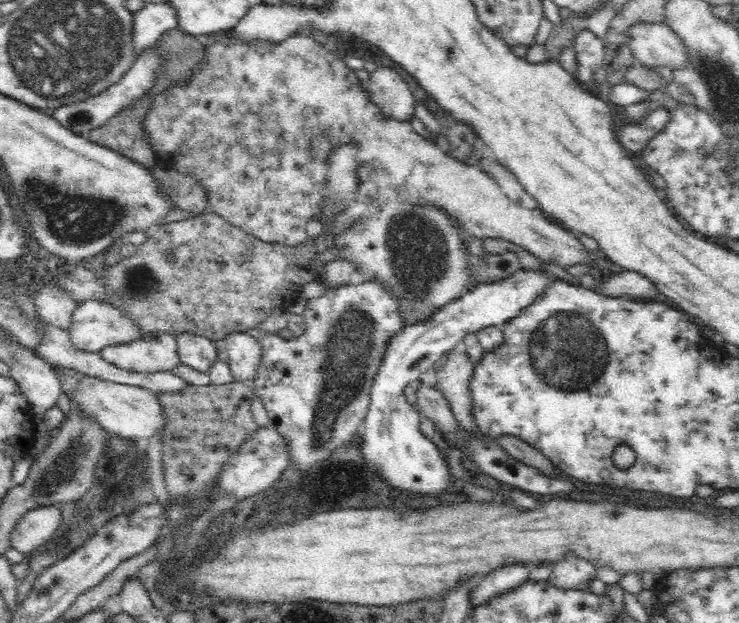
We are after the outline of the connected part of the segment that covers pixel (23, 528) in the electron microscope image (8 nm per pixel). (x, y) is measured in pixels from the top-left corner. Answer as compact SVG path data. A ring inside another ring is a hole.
M58 504L43 506L26 513L11 532L11 547L23 554L37 551L50 540L62 522Z

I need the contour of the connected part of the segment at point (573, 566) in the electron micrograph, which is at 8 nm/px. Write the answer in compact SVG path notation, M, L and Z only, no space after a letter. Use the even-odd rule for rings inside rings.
M566 560L562 566L554 568L548 576L547 583L558 591L592 592L592 584L596 582L596 570L578 560Z

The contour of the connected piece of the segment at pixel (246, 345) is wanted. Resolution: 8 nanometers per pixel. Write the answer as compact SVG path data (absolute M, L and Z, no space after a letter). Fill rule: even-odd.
M235 333L226 338L224 346L233 380L252 384L261 361L261 344L246 333Z

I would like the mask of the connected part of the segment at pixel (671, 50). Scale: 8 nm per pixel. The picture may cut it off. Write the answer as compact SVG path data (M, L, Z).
M638 19L629 24L624 42L635 58L649 66L661 67L684 64L685 54L680 39L669 30L664 21Z

